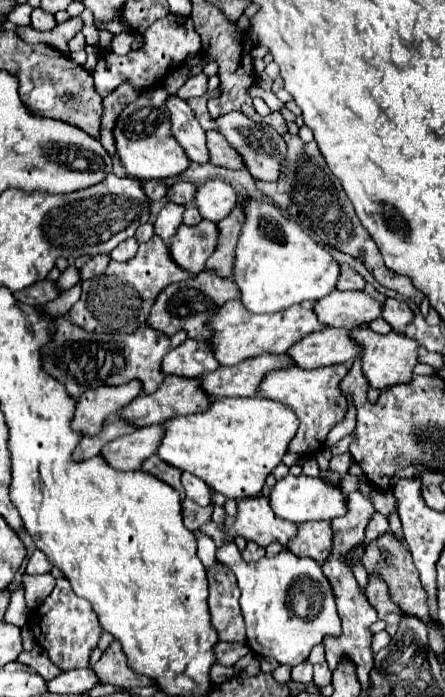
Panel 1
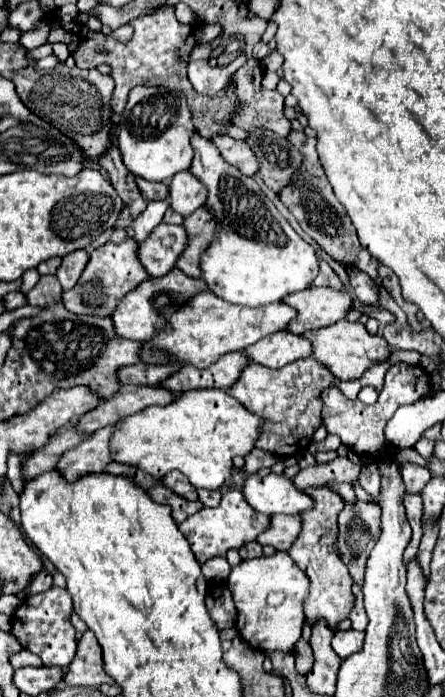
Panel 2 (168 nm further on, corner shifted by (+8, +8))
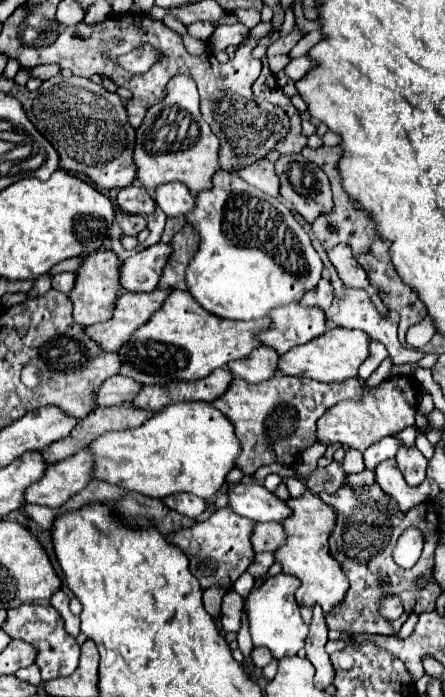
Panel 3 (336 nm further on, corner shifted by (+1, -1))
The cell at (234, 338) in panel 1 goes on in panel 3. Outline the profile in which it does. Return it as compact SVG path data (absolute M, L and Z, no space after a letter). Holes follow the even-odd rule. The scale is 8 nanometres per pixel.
M173 290L169 298L165 300L163 308L151 316L151 320L141 326L133 338L117 352L121 356L121 372L123 376L129 376L133 380L141 380L141 384L169 384L175 380L201 380L209 376L215 368L223 368L229 364L229 360L239 360L249 356L253 348L259 348L261 342L257 340L257 334L263 330L269 330L271 320L265 316L265 320L221 320L219 316L213 316L211 312L205 312L195 304L195 300L189 296L189 292Z

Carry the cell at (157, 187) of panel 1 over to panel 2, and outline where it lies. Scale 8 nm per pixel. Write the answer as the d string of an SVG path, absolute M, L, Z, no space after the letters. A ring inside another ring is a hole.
M114 143L114 147L110 147L110 151L106 155L102 155L102 159L98 159L98 163L100 163L100 167L106 169L110 183L118 191L124 205L130 209L130 217L136 219L146 209L148 201L142 199L142 195L138 195L134 175L130 175L130 171L126 171L126 167L120 159L120 153L116 149L116 143Z

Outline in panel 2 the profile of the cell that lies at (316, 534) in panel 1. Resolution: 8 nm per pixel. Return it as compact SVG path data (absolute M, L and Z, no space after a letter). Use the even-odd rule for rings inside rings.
M272 515L266 531L258 535L260 545L272 545L276 551L288 551L300 531L298 515Z

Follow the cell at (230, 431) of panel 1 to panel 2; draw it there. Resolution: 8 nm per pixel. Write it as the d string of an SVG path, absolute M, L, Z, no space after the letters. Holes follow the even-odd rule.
M194 389L176 395L176 399L164 407L146 407L140 413L134 413L126 419L120 419L114 427L110 439L110 457L116 463L134 465L150 473L154 479L162 479L170 471L180 471L188 477L188 481L196 489L220 489L232 473L232 459L236 455L246 457L252 447L254 439L258 439L258 431L262 429L262 419L258 415L246 413L244 407L238 407L234 399L222 389Z

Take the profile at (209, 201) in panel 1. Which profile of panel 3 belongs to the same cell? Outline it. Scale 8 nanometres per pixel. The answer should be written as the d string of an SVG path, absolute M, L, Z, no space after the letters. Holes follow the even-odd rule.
M171 182L155 190L155 202L161 210L169 208L169 210L163 210L165 214L169 212L167 216L185 216L185 212L193 208L195 196L189 192L189 188L185 188L185 184Z

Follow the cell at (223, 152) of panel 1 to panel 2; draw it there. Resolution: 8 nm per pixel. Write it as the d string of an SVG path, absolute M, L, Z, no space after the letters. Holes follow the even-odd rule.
M214 137L212 143L218 147L222 157L230 165L238 167L246 177L254 177L258 173L258 159L244 141L236 141L232 137Z

